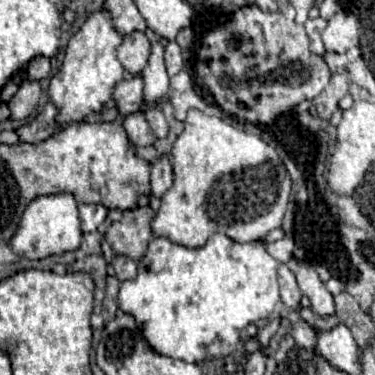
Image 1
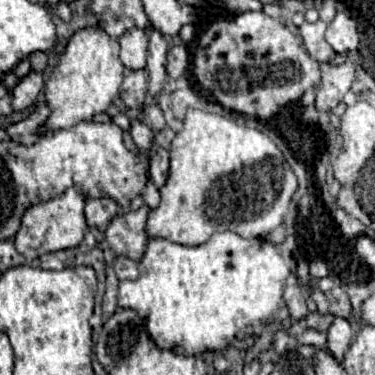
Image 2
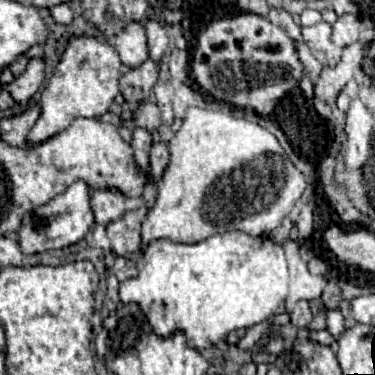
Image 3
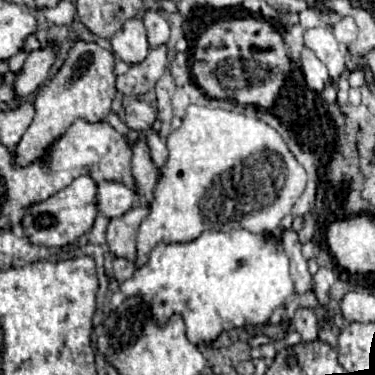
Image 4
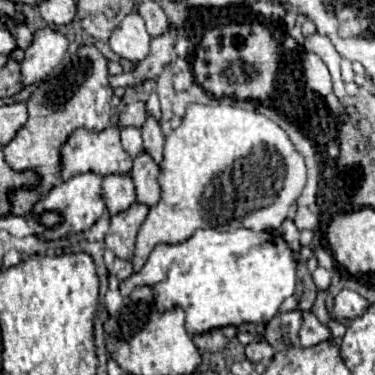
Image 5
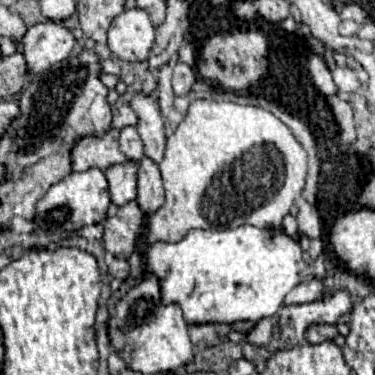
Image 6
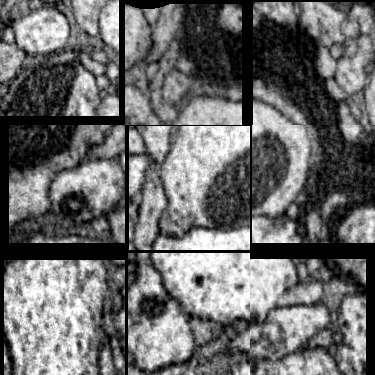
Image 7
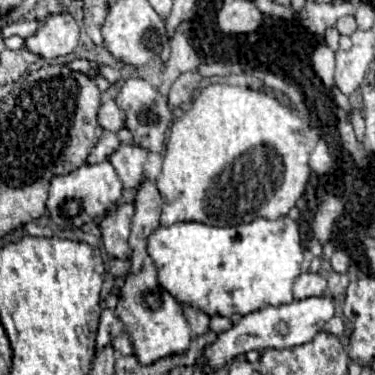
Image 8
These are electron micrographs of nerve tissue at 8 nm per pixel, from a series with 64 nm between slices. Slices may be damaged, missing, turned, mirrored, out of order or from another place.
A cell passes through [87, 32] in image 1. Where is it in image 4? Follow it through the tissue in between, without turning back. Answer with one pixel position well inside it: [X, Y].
[84, 89]

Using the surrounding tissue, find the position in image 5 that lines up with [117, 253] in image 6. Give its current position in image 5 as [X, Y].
[117, 253]

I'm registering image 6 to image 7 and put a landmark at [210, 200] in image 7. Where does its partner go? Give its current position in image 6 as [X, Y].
[206, 200]

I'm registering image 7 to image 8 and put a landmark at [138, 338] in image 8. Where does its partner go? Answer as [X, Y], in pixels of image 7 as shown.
[141, 340]

